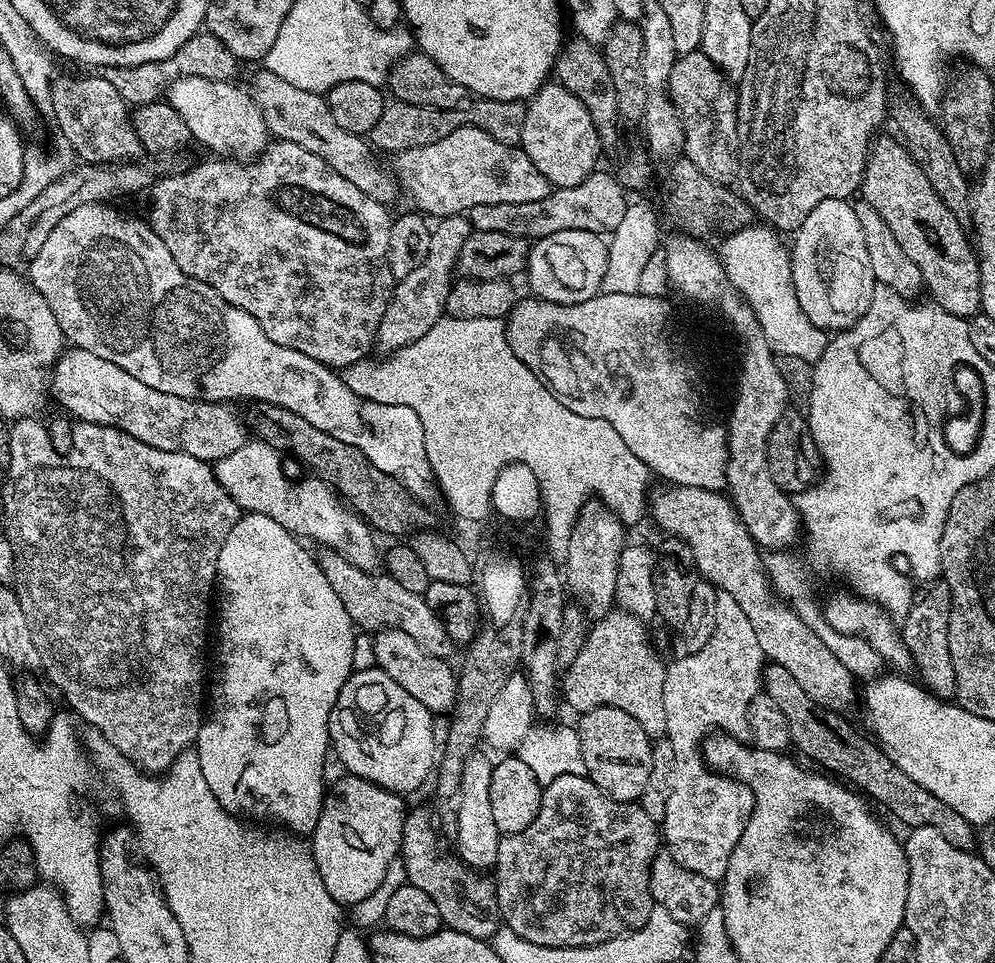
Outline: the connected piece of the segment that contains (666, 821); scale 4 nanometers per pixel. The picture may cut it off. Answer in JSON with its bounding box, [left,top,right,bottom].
[662,591,766,882]

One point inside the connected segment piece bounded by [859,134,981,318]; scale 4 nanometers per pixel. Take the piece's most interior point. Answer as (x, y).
(926, 230)

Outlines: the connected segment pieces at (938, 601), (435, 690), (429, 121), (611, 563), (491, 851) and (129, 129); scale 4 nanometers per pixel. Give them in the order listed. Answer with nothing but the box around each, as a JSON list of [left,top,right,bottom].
[[902,582,956,698],[372,628,458,714],[370,100,526,154],[562,502,626,617],[455,750,502,870],[50,75,141,164]]

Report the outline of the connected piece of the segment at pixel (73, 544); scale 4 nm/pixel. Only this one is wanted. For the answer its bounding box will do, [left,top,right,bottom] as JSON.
[2,418,242,774]

